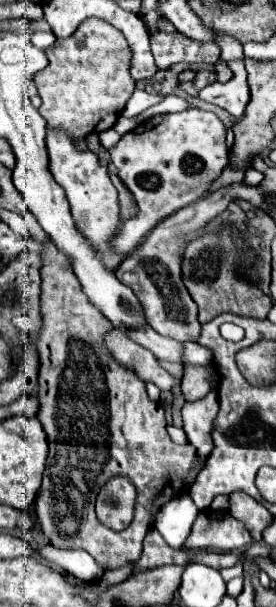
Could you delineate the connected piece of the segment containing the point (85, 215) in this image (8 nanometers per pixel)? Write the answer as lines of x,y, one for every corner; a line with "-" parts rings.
48,129
46,135
50,171
56,181
64,187
66,199
70,203
76,227
84,233
84,237
92,243
98,257
106,263
106,267
116,269
126,255
116,255
108,249
108,239
116,233
120,225
120,209
118,209
118,191
108,177
108,167
100,165
98,157
92,151
76,151
72,139
56,129

